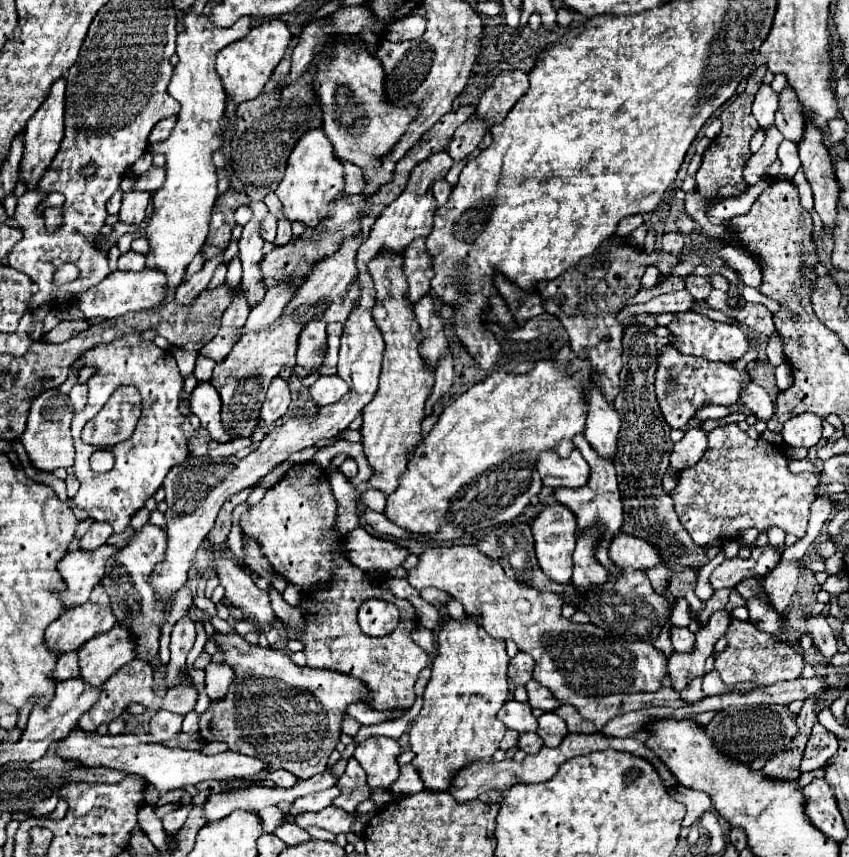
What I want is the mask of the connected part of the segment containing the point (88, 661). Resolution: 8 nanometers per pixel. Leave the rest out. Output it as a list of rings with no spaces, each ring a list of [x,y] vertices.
[[[116,624],[110,632],[92,638],[78,650],[80,678],[90,686],[102,686],[114,672],[134,658],[134,640],[126,628]]]

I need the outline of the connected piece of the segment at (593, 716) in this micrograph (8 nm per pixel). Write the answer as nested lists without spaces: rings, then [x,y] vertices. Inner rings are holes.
[[[434,546],[426,548],[420,554],[420,562],[416,568],[406,572],[406,580],[416,590],[426,586],[434,586],[438,590],[448,592],[452,598],[460,600],[466,614],[478,618],[484,630],[496,640],[514,640],[520,652],[530,654],[536,660],[534,680],[542,682],[560,702],[572,704],[586,720],[594,722],[596,730],[600,730],[610,718],[620,714],[620,704],[624,696],[634,692],[656,692],[662,686],[662,678],[666,676],[666,656],[656,650],[652,644],[636,640],[628,642],[616,636],[606,634],[602,628],[594,624],[574,624],[562,616],[562,596],[552,592],[538,592],[534,588],[522,586],[516,580],[508,578],[498,562],[484,556],[476,546]]]

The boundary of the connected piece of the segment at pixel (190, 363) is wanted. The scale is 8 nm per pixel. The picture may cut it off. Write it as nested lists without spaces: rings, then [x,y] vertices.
[[[176,350],[174,352],[174,358],[178,362],[178,368],[180,368],[180,374],[182,376],[190,376],[194,372],[194,364],[198,360],[198,352],[186,352],[186,350]]]

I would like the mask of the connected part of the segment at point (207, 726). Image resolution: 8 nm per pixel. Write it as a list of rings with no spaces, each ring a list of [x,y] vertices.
[[[216,632],[218,650],[224,652],[224,664],[234,670],[234,680],[224,698],[210,702],[208,710],[200,716],[200,738],[202,742],[226,742],[230,750],[262,758],[270,770],[284,768],[294,774],[298,780],[312,778],[318,772],[326,770],[330,752],[338,744],[340,724],[346,718],[346,706],[368,696],[366,686],[358,678],[330,670],[312,670],[308,666],[296,666],[288,654],[274,648],[260,648],[258,644],[248,644],[238,634],[220,634]]]

